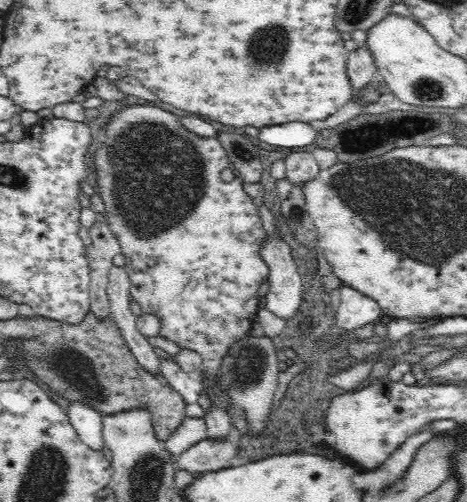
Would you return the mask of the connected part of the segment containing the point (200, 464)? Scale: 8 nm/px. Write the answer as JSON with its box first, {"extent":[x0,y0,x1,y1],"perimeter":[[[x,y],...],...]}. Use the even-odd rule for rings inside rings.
{"extent":[175,439,237,476],"perimeter":[[[206,439],[182,453],[180,458],[175,457],[175,468],[177,472],[192,473],[194,476],[201,472],[230,470],[226,469],[226,462],[236,462],[236,456],[237,441]]]}

